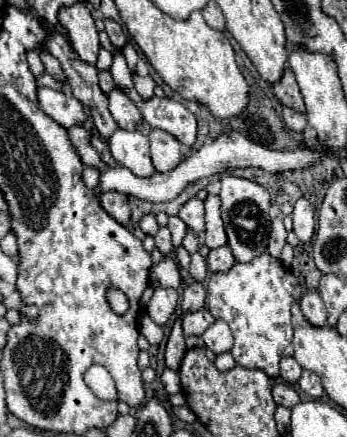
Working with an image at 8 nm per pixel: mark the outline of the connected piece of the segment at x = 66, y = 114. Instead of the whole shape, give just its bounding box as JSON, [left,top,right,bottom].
[38,87,86,129]

